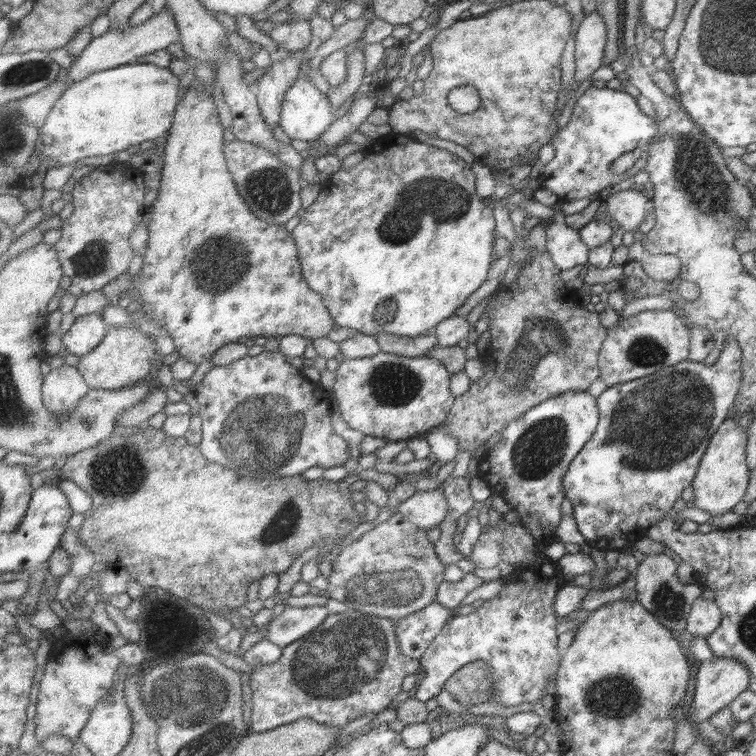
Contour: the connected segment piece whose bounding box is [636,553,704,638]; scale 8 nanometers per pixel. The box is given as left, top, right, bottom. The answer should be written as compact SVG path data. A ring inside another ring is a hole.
M648 553L644 559L638 564L636 570L636 590L637 601L644 605L652 615L658 619L658 622L670 629L674 636L678 638L681 631L686 631L686 623L688 623L688 615L694 600L702 594L704 588L696 582L687 586L682 584L677 576L678 565L669 553Z

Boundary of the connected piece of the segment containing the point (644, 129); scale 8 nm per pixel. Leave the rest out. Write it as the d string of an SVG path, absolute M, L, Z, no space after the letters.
M591 86L578 96L566 127L554 136L555 156L545 164L540 185L556 194L562 202L579 201L598 194L608 186L617 186L622 180L642 172L646 168L646 158L636 160L630 170L620 174L610 170L612 162L626 152L642 149L656 134L656 120L642 112L637 100L630 94Z

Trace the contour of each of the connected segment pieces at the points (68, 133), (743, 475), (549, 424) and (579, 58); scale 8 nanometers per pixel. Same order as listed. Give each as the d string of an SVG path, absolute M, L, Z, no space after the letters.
M136 62L97 72L74 84L41 128L43 153L60 162L58 166L68 166L90 156L117 154L130 146L168 137L181 104L180 77L170 68Z
M726 418L716 430L699 463L694 481L693 501L696 507L708 512L712 517L733 512L733 508L743 501L749 486L750 470L746 463L747 429L740 428L734 418Z
M578 390L564 392L560 396L545 400L544 403L530 408L530 412L514 420L514 423L503 433L502 440L484 455L485 460L491 465L485 477L492 484L494 493L507 501L513 516L530 530L536 546L541 550L558 539L558 524L561 524L564 518L560 504L566 498L565 476L583 447L592 439L598 424L597 398L592 393Z
M592 12L584 16L575 38L575 83L582 84L595 70L603 66L606 50L607 27L598 15Z

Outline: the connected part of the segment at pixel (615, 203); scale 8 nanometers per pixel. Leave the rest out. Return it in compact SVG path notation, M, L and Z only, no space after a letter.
M614 189L606 199L608 219L626 231L637 231L651 209L650 199L642 191Z

